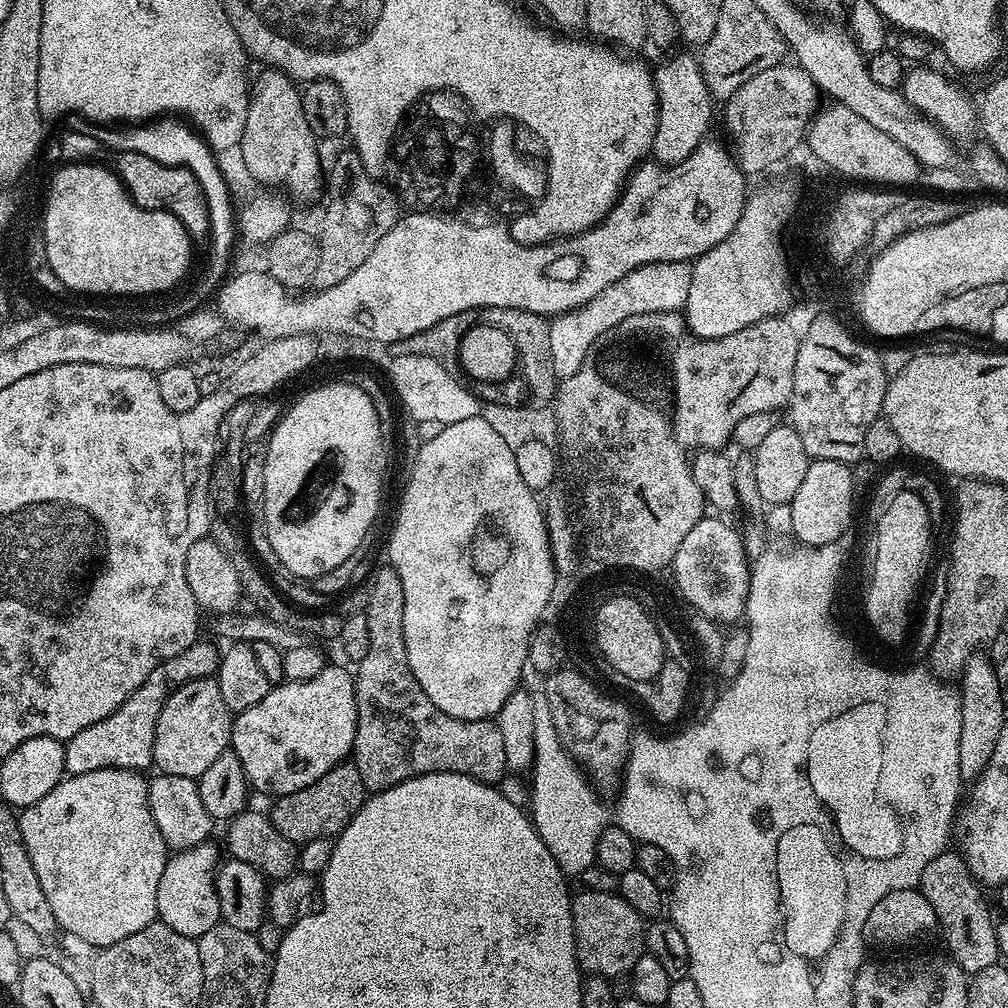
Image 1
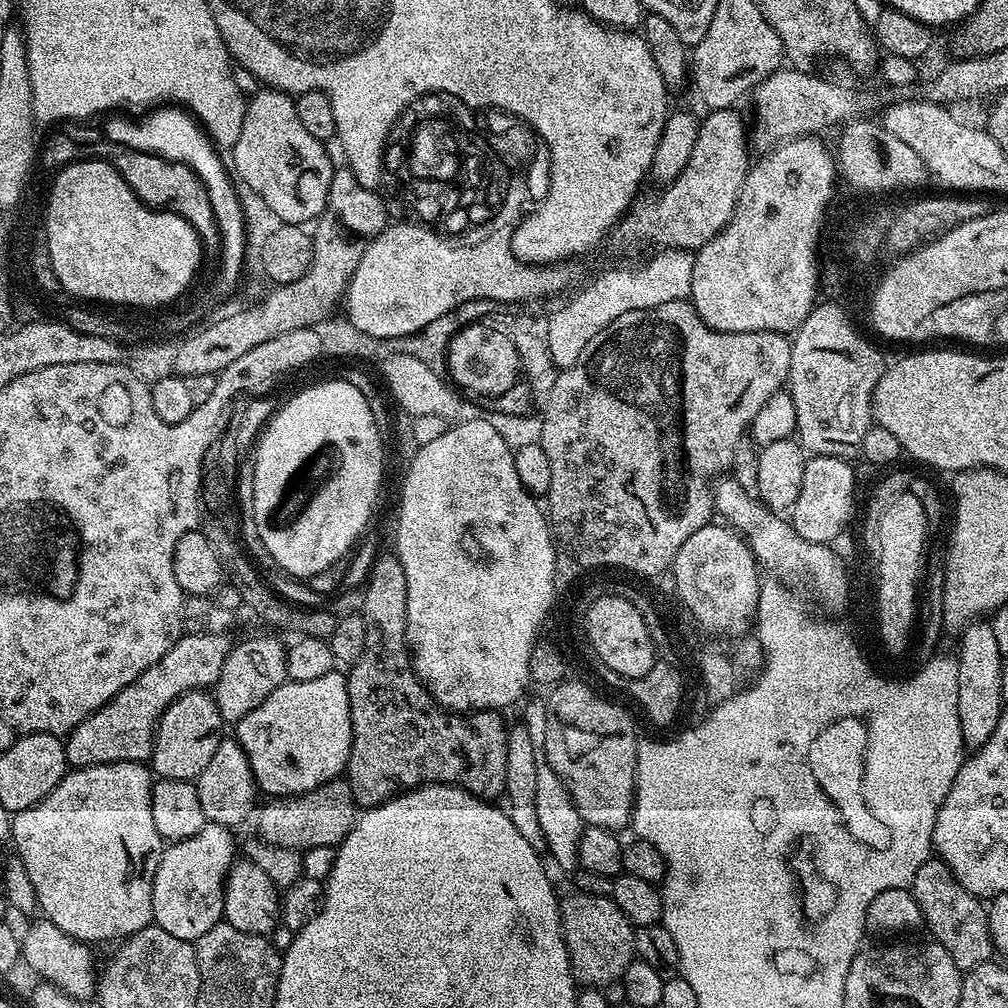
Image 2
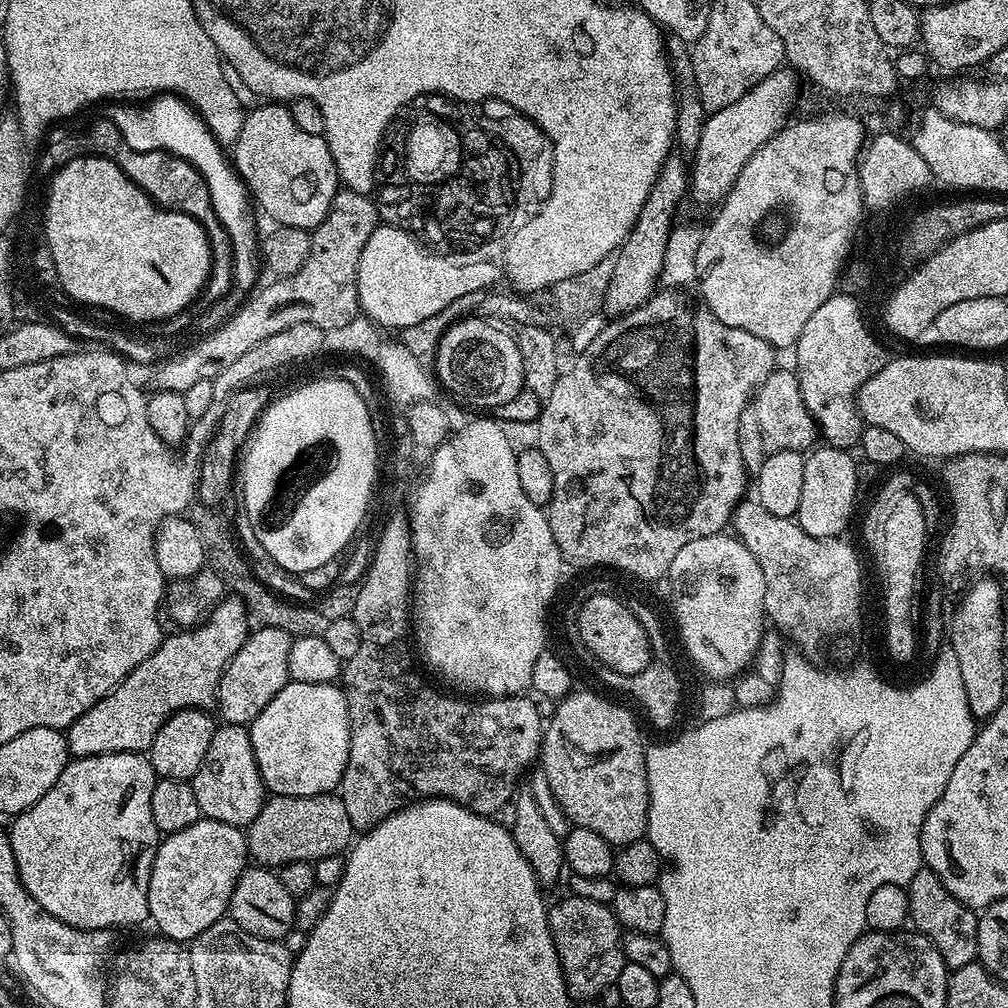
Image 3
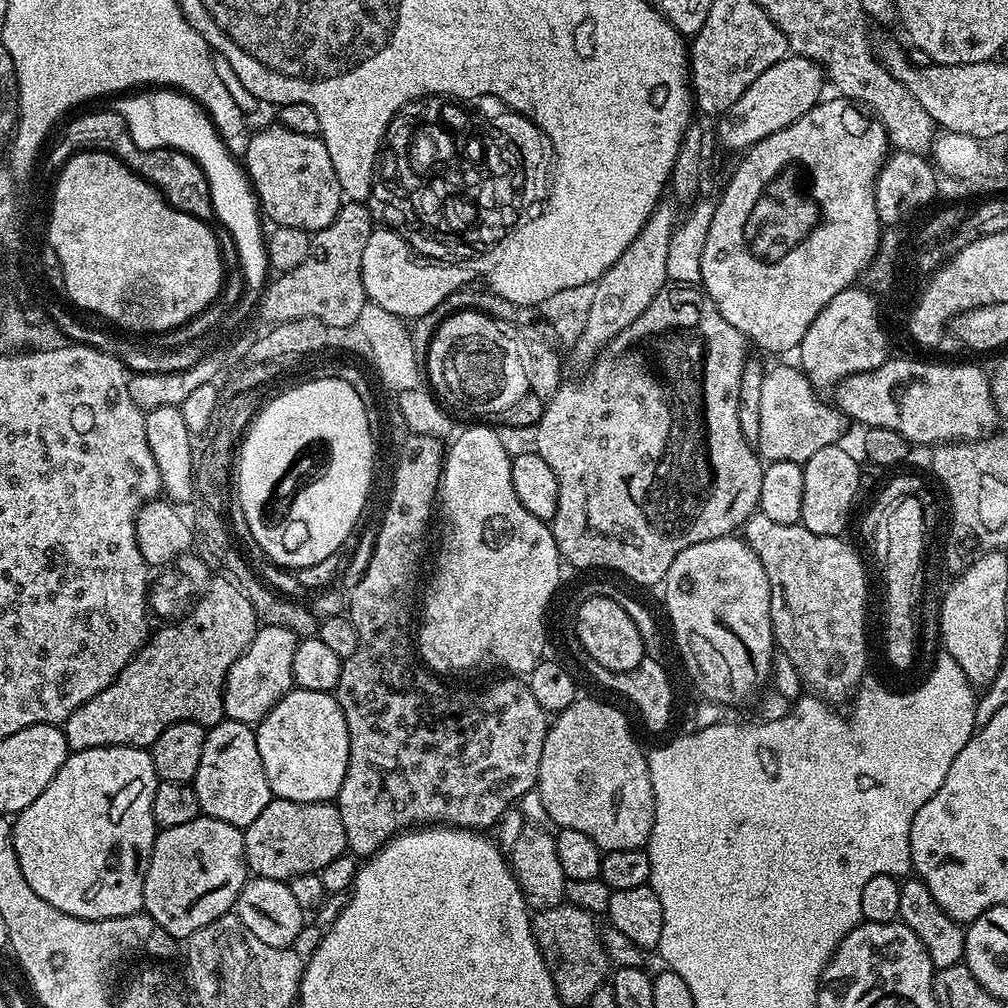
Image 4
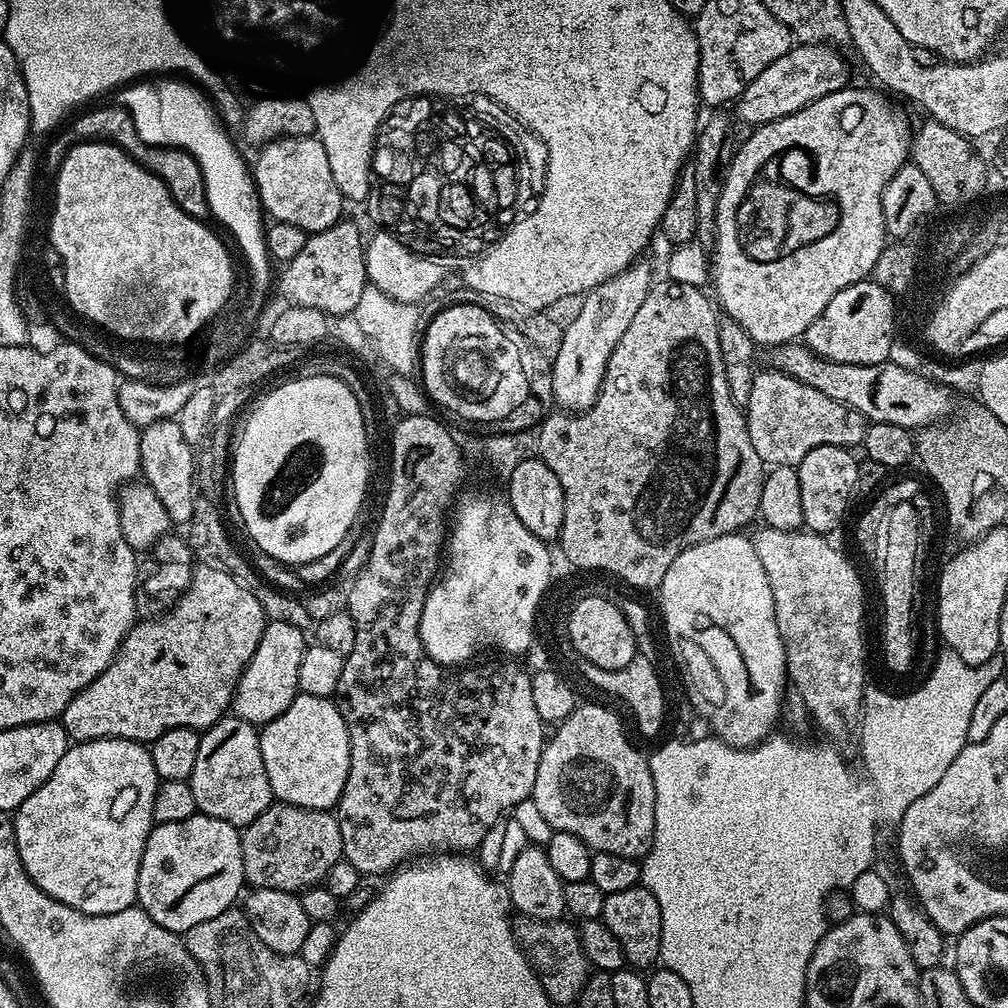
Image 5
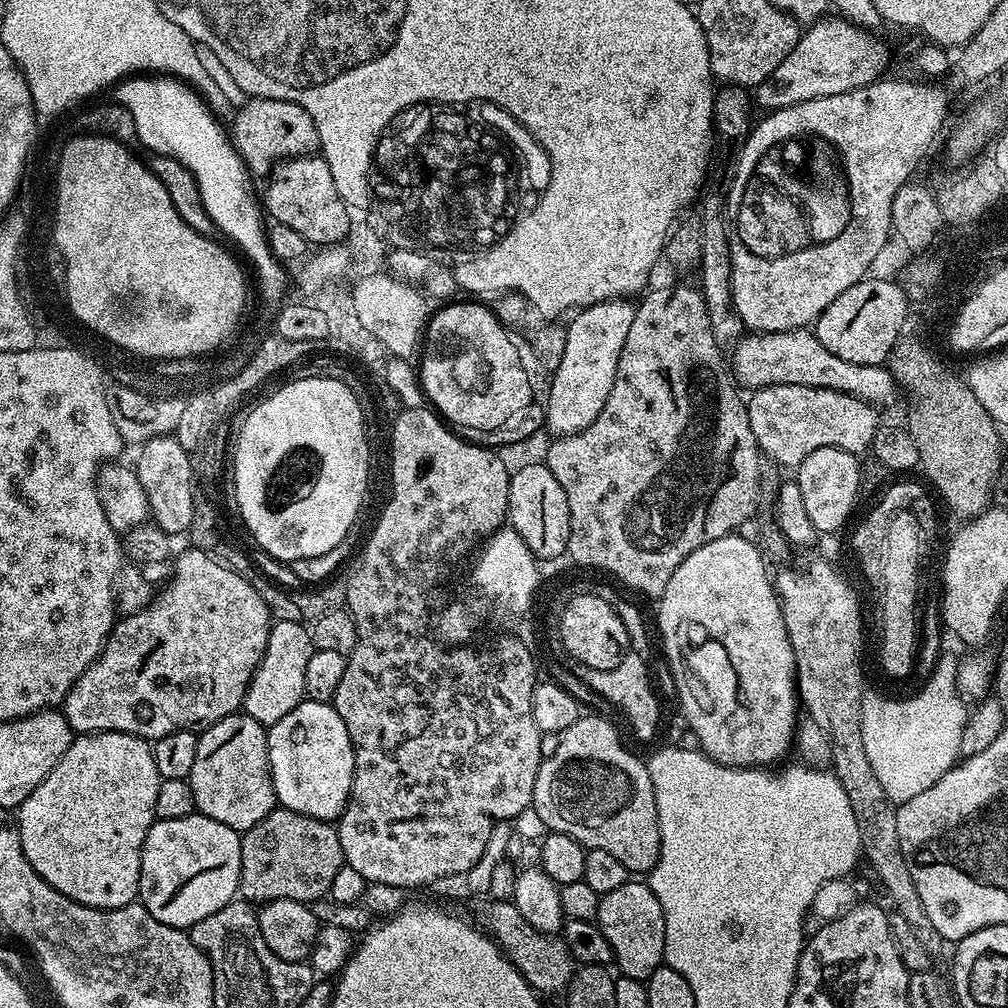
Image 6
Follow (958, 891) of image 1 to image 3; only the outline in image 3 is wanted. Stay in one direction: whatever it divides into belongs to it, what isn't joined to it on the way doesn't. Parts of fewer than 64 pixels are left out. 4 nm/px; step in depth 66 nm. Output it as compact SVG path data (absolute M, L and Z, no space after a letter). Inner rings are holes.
M922 866L918 870L918 874L914 874L912 881L906 885L906 891L911 927L921 936L925 936L940 951L942 958L948 963L949 969L958 969L977 959L977 913L958 898L954 898L950 894L950 890L946 890L946 886L942 886L938 874L931 872L928 867Z

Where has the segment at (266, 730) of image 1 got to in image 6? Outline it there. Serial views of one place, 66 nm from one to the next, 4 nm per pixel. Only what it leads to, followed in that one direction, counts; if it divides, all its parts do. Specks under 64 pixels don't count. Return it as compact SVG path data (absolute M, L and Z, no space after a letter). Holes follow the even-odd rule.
M307 698L267 729L268 765L279 807L329 822L339 821L354 778L354 750L346 722L331 704Z

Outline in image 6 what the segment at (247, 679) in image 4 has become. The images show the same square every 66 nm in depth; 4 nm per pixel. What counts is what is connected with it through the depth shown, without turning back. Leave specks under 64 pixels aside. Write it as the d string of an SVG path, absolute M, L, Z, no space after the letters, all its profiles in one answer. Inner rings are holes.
M275 621L268 630L264 656L260 659L256 671L252 673L252 681L248 683L242 705L243 715L254 718L265 726L278 722L278 718L286 718L286 714L290 714L290 710L294 710L294 706L298 706L301 700L305 699L306 662L310 662L310 654L313 650L312 633L301 621Z

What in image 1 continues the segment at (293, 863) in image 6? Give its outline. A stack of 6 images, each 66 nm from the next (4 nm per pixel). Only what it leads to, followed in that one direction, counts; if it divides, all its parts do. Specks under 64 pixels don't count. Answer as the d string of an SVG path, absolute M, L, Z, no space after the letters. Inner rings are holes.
M345 762L334 766L318 782L298 790L294 794L286 794L275 801L270 811L270 819L282 835L293 844L299 846L314 838L335 838L342 829L352 821L352 815L357 812L366 799L366 789L360 783L356 766Z

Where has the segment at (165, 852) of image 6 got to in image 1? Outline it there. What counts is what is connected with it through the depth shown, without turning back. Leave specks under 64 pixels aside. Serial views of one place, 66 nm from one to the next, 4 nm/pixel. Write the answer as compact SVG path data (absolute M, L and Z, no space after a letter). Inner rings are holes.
M205 842L181 852L173 851L169 855L162 870L162 878L158 882L156 915L159 923L170 926L170 930L178 930L178 934L193 938L199 938L206 934L206 930L221 923L220 903L216 893L216 870L221 860L222 855L220 856L212 842Z

